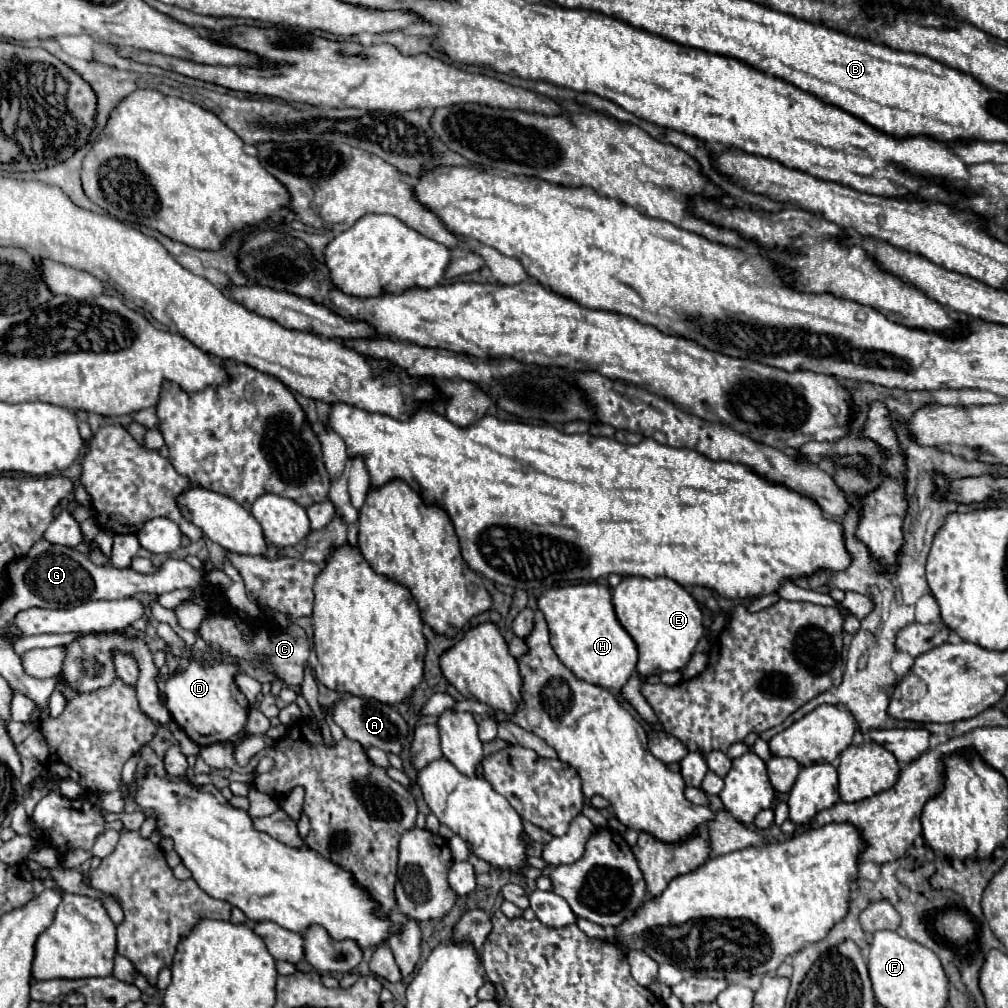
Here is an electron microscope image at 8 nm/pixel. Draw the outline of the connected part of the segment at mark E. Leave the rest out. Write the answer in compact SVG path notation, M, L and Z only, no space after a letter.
M624 577L612 591L612 603L618 621L638 645L636 671L642 677L684 669L698 641L704 637L704 617L698 603L682 585L668 577Z

